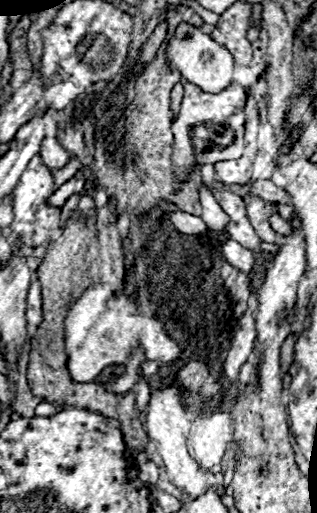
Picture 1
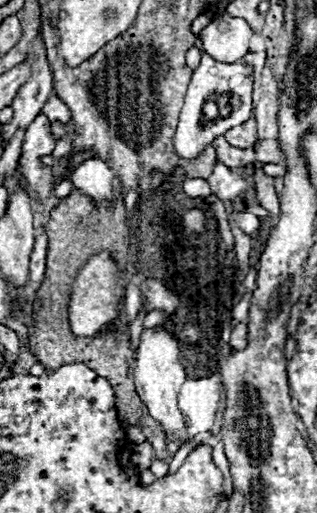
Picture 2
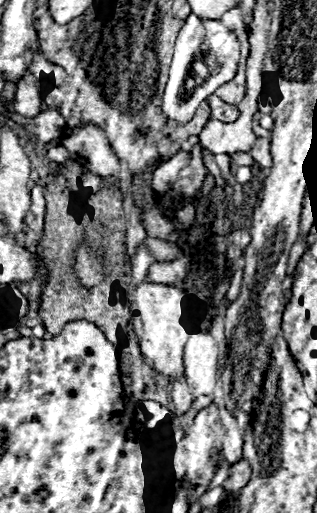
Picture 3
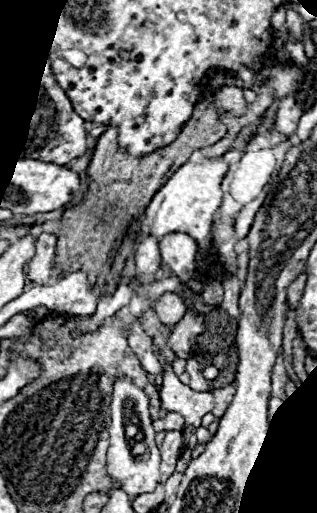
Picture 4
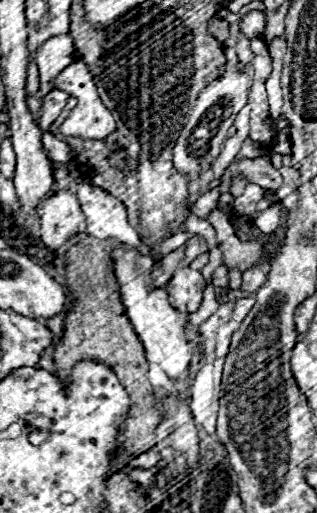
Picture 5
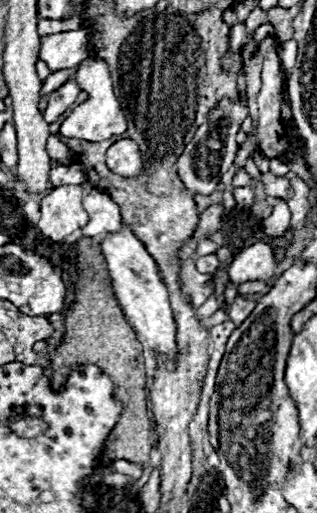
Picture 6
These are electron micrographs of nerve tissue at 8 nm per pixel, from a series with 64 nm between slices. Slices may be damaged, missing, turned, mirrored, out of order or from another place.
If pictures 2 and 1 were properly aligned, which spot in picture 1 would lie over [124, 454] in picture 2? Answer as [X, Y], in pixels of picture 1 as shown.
[136, 492]

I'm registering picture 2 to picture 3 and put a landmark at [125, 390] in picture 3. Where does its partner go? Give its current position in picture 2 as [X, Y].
[121, 433]

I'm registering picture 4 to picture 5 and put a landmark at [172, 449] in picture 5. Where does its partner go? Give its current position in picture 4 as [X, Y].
[250, 108]

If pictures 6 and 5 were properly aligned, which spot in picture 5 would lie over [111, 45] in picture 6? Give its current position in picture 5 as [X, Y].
[95, 45]

